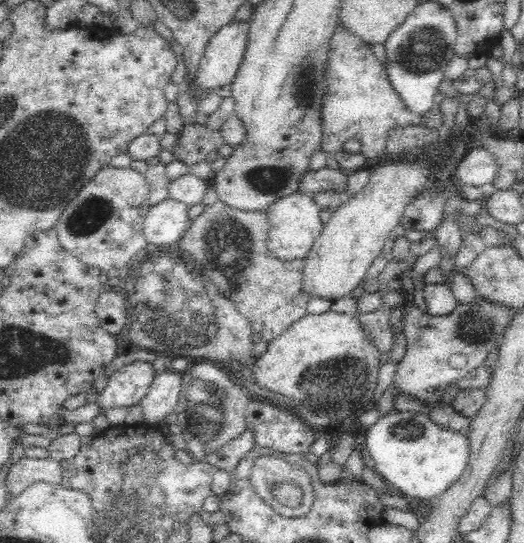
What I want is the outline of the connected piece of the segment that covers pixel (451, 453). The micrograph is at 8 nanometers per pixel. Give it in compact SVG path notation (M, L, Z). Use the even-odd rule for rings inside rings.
M391 411L367 428L363 440L369 455L373 457L373 470L395 492L408 498L431 500L442 495L463 473L463 469L469 461L469 440L467 440L467 436L445 430L445 428L433 423L429 416L419 413Z

